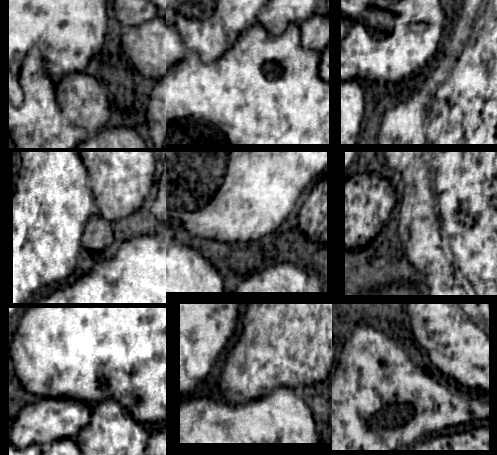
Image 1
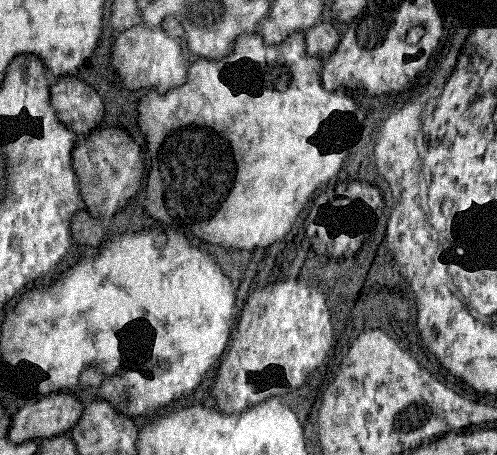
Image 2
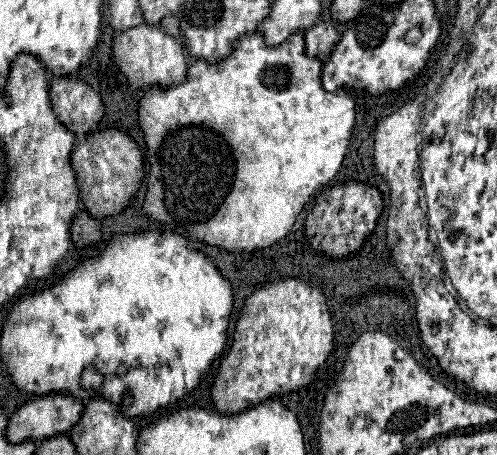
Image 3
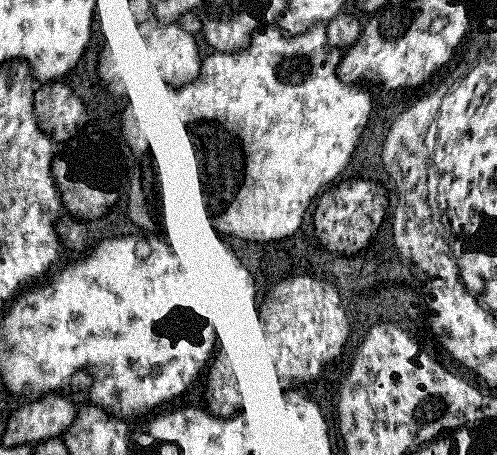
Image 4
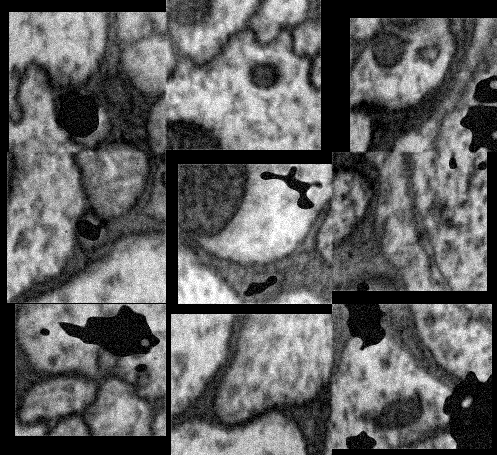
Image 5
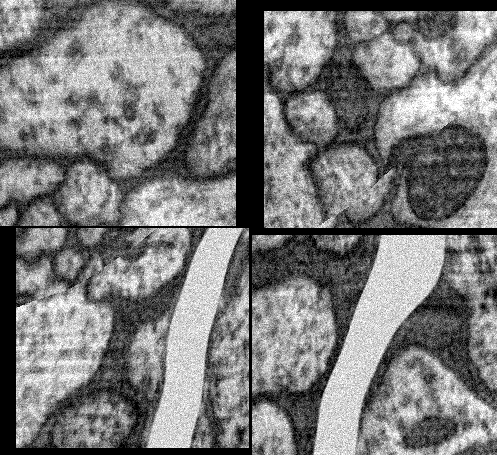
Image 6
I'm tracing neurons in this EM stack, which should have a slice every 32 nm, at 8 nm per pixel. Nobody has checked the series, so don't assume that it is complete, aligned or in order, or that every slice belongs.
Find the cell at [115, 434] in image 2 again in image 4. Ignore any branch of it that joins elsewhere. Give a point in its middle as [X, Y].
[95, 439]

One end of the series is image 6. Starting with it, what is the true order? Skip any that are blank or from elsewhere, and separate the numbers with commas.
6, 1, 5, 3, 2, 4

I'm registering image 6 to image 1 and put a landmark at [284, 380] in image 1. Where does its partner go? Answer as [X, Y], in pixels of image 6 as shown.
[268, 389]

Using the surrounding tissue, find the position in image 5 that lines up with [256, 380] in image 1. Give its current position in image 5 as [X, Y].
[247, 402]

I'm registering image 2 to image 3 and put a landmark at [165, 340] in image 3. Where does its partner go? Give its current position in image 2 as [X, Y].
[165, 340]

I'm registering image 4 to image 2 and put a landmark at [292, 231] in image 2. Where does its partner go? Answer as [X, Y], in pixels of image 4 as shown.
[301, 228]

